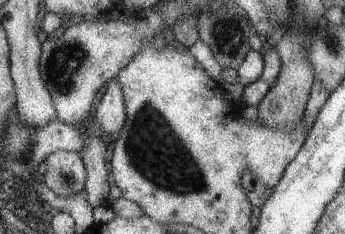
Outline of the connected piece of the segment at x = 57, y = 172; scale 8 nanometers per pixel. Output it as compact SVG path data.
M56 150L46 160L45 187L57 196L66 197L83 190L85 167L78 152Z

